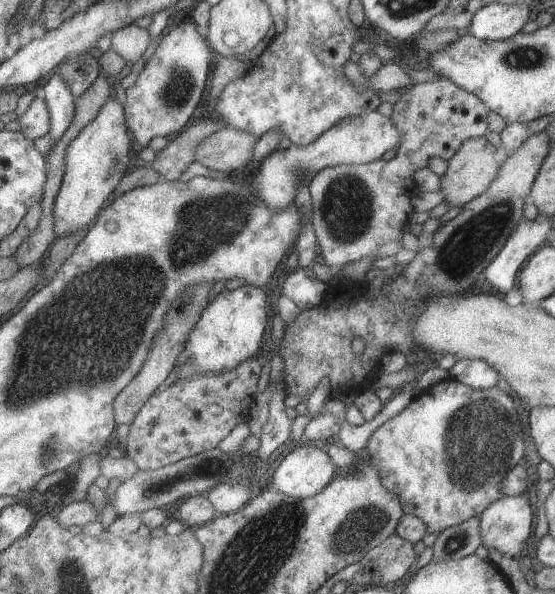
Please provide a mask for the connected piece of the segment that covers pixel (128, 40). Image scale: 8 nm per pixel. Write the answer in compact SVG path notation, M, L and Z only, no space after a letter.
M132 24L113 33L112 47L122 57L138 62L139 57L144 55L149 41L148 30Z

